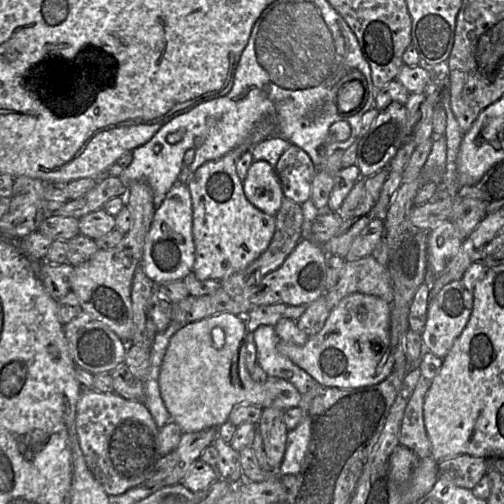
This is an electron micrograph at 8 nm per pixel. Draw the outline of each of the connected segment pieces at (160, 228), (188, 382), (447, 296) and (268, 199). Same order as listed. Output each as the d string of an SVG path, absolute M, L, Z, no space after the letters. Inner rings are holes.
M176 183L156 208L150 230L146 236L141 264L147 277L159 284L183 280L192 272L195 263L193 240L193 207L187 184Z
M223 312L190 322L170 339L162 363L159 386L170 418L184 433L220 427L229 421L232 410L241 404L287 410L300 405L302 394L289 381L269 377L265 382L252 379L245 365L245 317Z
M483 261L475 262L460 280L447 284L431 297L425 327L421 332L423 346L426 350L442 359L448 354L454 341L463 332L470 319L473 310L474 287L479 280L484 278L487 270L488 265Z
M264 160L254 161L243 180L247 199L262 212L275 216L284 199L282 186L271 164Z

